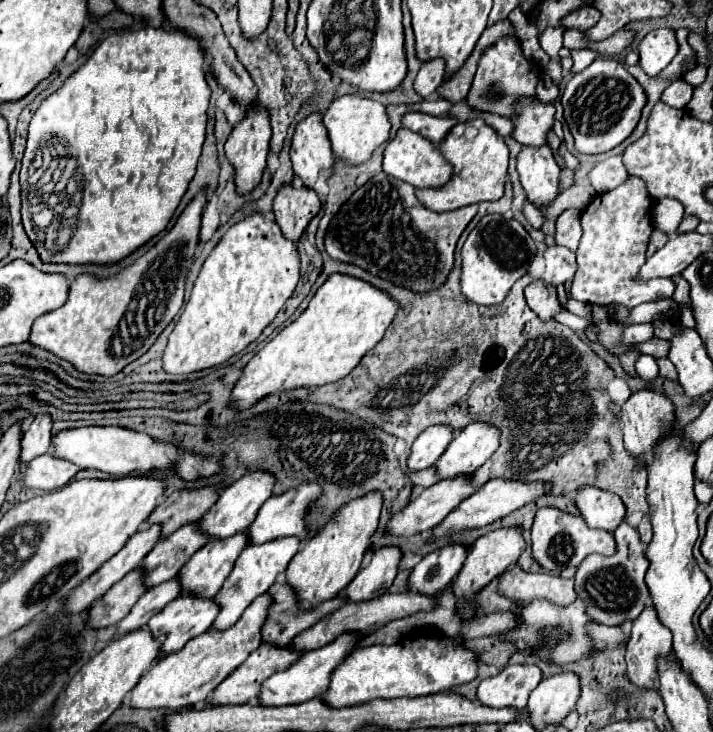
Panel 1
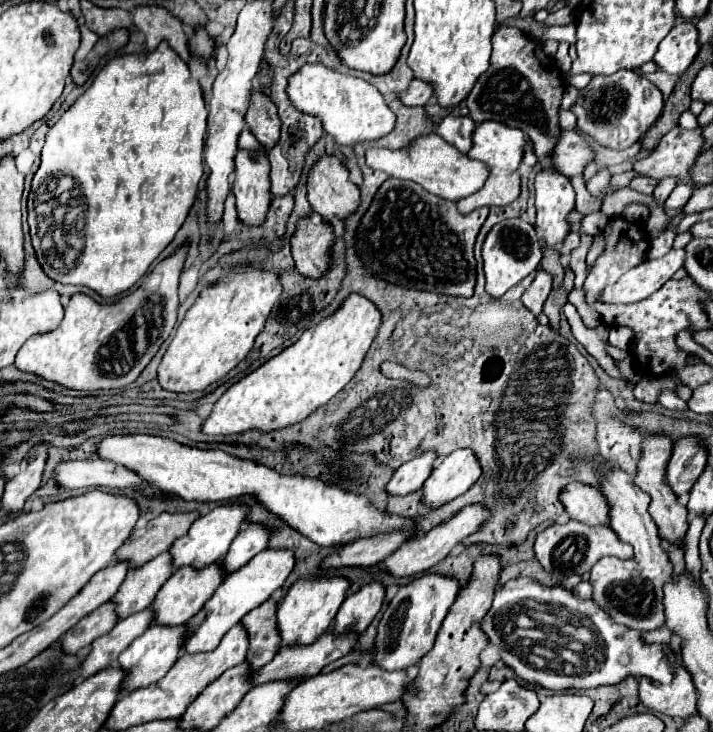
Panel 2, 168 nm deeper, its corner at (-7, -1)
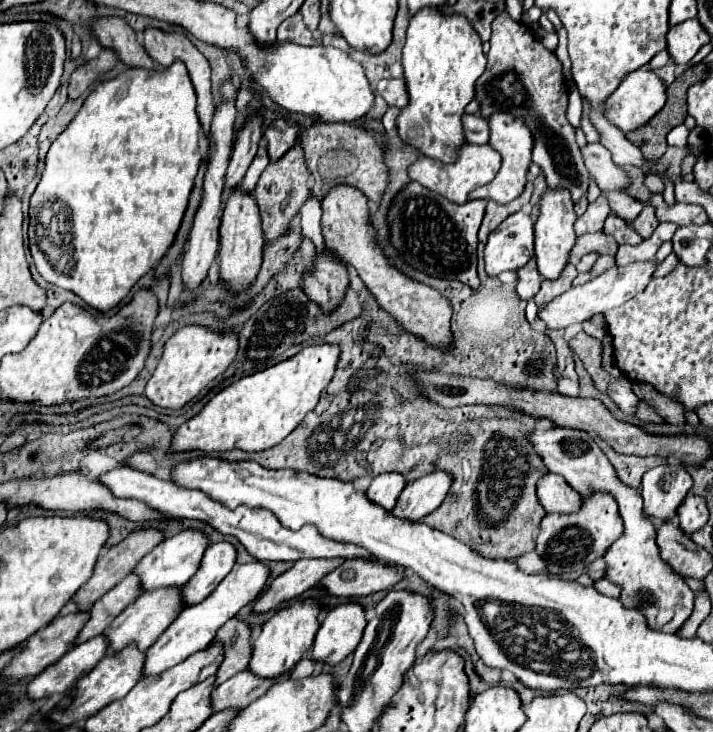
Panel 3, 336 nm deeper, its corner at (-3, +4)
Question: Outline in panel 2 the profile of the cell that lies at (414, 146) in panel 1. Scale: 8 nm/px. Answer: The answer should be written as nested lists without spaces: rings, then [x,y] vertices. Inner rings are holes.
[[[437,134],[421,136],[405,150],[367,148],[365,158],[367,158],[367,166],[371,166],[375,170],[383,170],[383,172],[387,172],[395,178],[413,180],[413,182],[421,184],[427,192],[431,192],[439,198],[451,200],[451,202],[459,202],[461,198],[467,198],[467,196],[475,194],[477,190],[483,188],[485,180],[489,178],[489,166],[485,162],[469,158],[467,154],[463,154],[455,146],[447,144]]]

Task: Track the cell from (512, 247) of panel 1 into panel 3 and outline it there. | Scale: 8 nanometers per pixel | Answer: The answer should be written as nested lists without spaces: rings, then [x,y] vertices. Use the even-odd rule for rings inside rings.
[[[523,211],[509,215],[487,239],[485,271],[497,277],[503,271],[517,271],[533,255],[533,221]]]

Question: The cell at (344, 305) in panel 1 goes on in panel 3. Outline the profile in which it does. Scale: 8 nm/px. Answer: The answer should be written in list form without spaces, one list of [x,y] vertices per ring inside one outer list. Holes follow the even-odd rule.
[[[337,343],[305,345],[297,355],[231,383],[221,389],[195,417],[177,429],[171,449],[201,449],[207,453],[235,447],[243,451],[269,449],[271,445],[283,441],[283,437],[287,437],[303,421],[303,417],[315,409],[321,391],[335,375],[339,355],[341,347]]]

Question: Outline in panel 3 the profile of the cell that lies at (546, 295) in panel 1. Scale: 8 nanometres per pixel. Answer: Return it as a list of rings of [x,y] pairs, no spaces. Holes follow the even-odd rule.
[[[531,259],[523,269],[519,269],[517,275],[519,275],[517,295],[519,295],[523,301],[529,301],[531,297],[535,297],[535,293],[537,293],[539,287],[541,287],[541,281],[543,281],[543,277],[541,277],[539,271],[537,271],[535,259]]]

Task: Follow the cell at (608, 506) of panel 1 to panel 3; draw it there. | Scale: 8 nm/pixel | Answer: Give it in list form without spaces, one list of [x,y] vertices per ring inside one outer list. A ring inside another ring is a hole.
[[[553,473],[539,479],[537,497],[547,513],[575,513],[583,505],[583,497],[563,477]]]

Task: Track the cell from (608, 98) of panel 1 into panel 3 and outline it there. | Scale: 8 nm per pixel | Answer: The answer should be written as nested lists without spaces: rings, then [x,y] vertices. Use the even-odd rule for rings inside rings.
[[[637,69],[637,71],[627,73],[621,79],[621,85],[611,93],[611,97],[605,99],[603,115],[611,125],[619,127],[623,133],[631,133],[631,131],[639,129],[641,125],[645,125],[663,105],[665,105],[663,81],[651,69]]]

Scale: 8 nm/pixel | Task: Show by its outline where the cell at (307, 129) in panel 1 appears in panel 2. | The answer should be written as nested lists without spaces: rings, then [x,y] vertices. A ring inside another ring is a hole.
[[[335,156],[321,158],[307,182],[311,208],[323,218],[323,222],[333,222],[333,218],[345,220],[357,212],[361,204],[359,188],[349,180],[349,170]]]

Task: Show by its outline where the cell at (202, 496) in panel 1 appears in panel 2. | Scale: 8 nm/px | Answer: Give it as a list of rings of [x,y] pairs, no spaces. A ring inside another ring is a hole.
[[[163,512],[149,520],[143,528],[135,528],[127,542],[115,554],[115,562],[127,562],[129,568],[139,568],[151,558],[163,554],[175,538],[187,534],[189,526],[195,522],[197,512]]]

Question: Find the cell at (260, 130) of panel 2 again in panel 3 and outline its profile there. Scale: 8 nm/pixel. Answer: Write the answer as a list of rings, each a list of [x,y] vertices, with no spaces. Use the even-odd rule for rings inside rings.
[[[277,117],[263,131],[263,137],[267,139],[267,151],[271,161],[277,161],[287,149],[291,149],[293,143],[297,143],[299,133],[295,133],[295,127],[291,127],[283,117]]]

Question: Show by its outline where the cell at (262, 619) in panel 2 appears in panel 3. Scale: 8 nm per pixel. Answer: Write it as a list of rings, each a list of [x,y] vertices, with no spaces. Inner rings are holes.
[[[239,617],[229,619],[215,635],[215,641],[223,641],[227,647],[225,661],[221,663],[217,671],[217,683],[227,681],[235,673],[249,667],[249,659],[253,655],[253,643],[251,643],[251,627],[241,621]]]

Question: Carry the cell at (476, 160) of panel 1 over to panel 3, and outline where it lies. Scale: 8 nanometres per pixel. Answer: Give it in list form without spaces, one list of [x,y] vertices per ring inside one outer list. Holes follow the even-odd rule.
[[[493,113],[489,117],[489,145],[501,155],[501,169],[491,183],[471,191],[469,199],[489,199],[489,201],[503,205],[503,203],[509,203],[523,193],[523,187],[527,183],[525,175],[527,175],[529,165],[531,165],[533,137],[531,137],[531,131],[519,119],[513,119],[509,113]]]

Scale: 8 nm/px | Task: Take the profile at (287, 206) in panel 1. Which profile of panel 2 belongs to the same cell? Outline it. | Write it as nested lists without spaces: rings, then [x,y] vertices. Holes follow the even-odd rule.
[[[303,218],[291,238],[295,268],[307,278],[321,278],[331,268],[331,246],[335,244],[333,228],[325,222],[315,226],[311,218]]]

